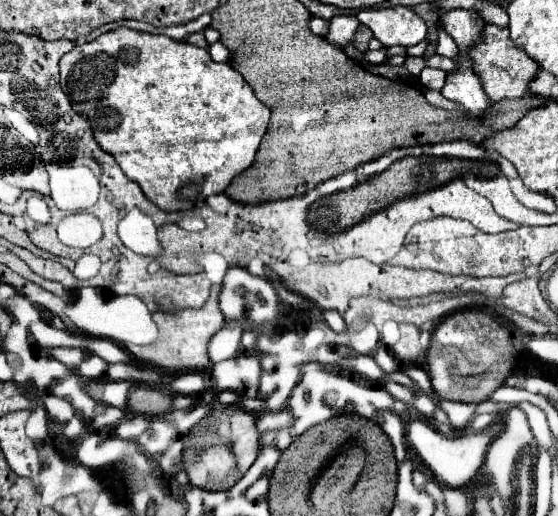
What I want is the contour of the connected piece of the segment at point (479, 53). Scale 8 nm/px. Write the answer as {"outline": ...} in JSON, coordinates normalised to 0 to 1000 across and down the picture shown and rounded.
{"outline":[[[871,48],[867,52],[867,79],[857,83],[846,99],[842,110],[849,118],[849,141],[860,149],[864,169],[878,196],[896,196],[903,188],[935,188],[946,180],[946,161],[957,153],[964,138],[964,122],[950,114],[935,95],[921,95],[921,83],[914,79],[910,56],[889,52],[889,48]]]}

